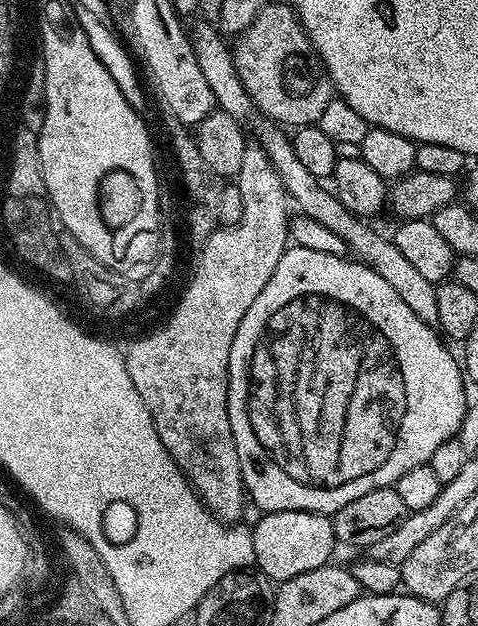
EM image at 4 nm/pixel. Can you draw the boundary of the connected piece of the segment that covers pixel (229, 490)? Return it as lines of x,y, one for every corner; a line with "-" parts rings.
259,147
246,148
243,167
239,167
235,184
243,199
243,215
239,223
214,230
202,248
202,253
198,255
192,289
189,289
188,297
185,297
176,320
156,337
151,335
149,340
134,346
129,357
129,368
133,375
131,383
135,383
139,399
147,403
147,411
151,411
151,419
155,423
155,431
159,431
163,447
167,447
177,466
189,478
189,484
204,505
226,523
236,522
240,518
237,516
247,506
245,484
239,467
239,451
235,451
229,418
231,343
235,343
235,331
239,331
243,315
247,315
251,303
259,299
259,291
267,287
271,275
275,275
275,267
279,267
279,259
283,259
286,249
291,245
289,193
271,159
267,159
267,155

